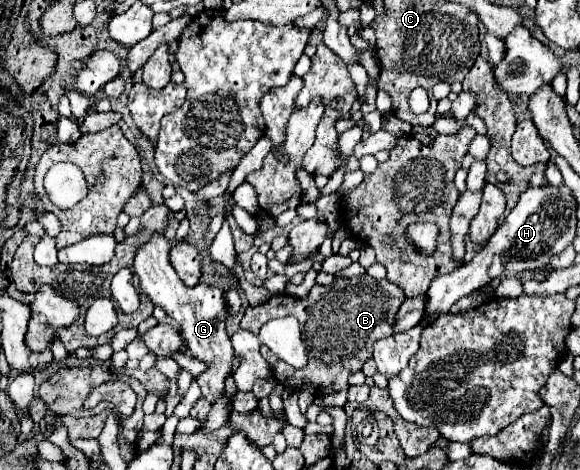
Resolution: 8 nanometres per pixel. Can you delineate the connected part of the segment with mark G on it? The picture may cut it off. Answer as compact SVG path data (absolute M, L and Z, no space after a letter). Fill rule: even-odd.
M153 233L147 243L137 247L133 271L139 275L141 291L155 305L163 307L167 315L171 315L181 325L181 335L191 357L207 365L207 369L201 375L197 375L195 381L199 383L203 397L213 405L221 397L225 397L223 385L233 365L233 347L231 347L229 335L225 333L225 321L227 321L225 297L221 289L211 285L201 283L195 287L185 287L169 263L169 249L171 249L171 243L167 241L167 237L161 233Z

